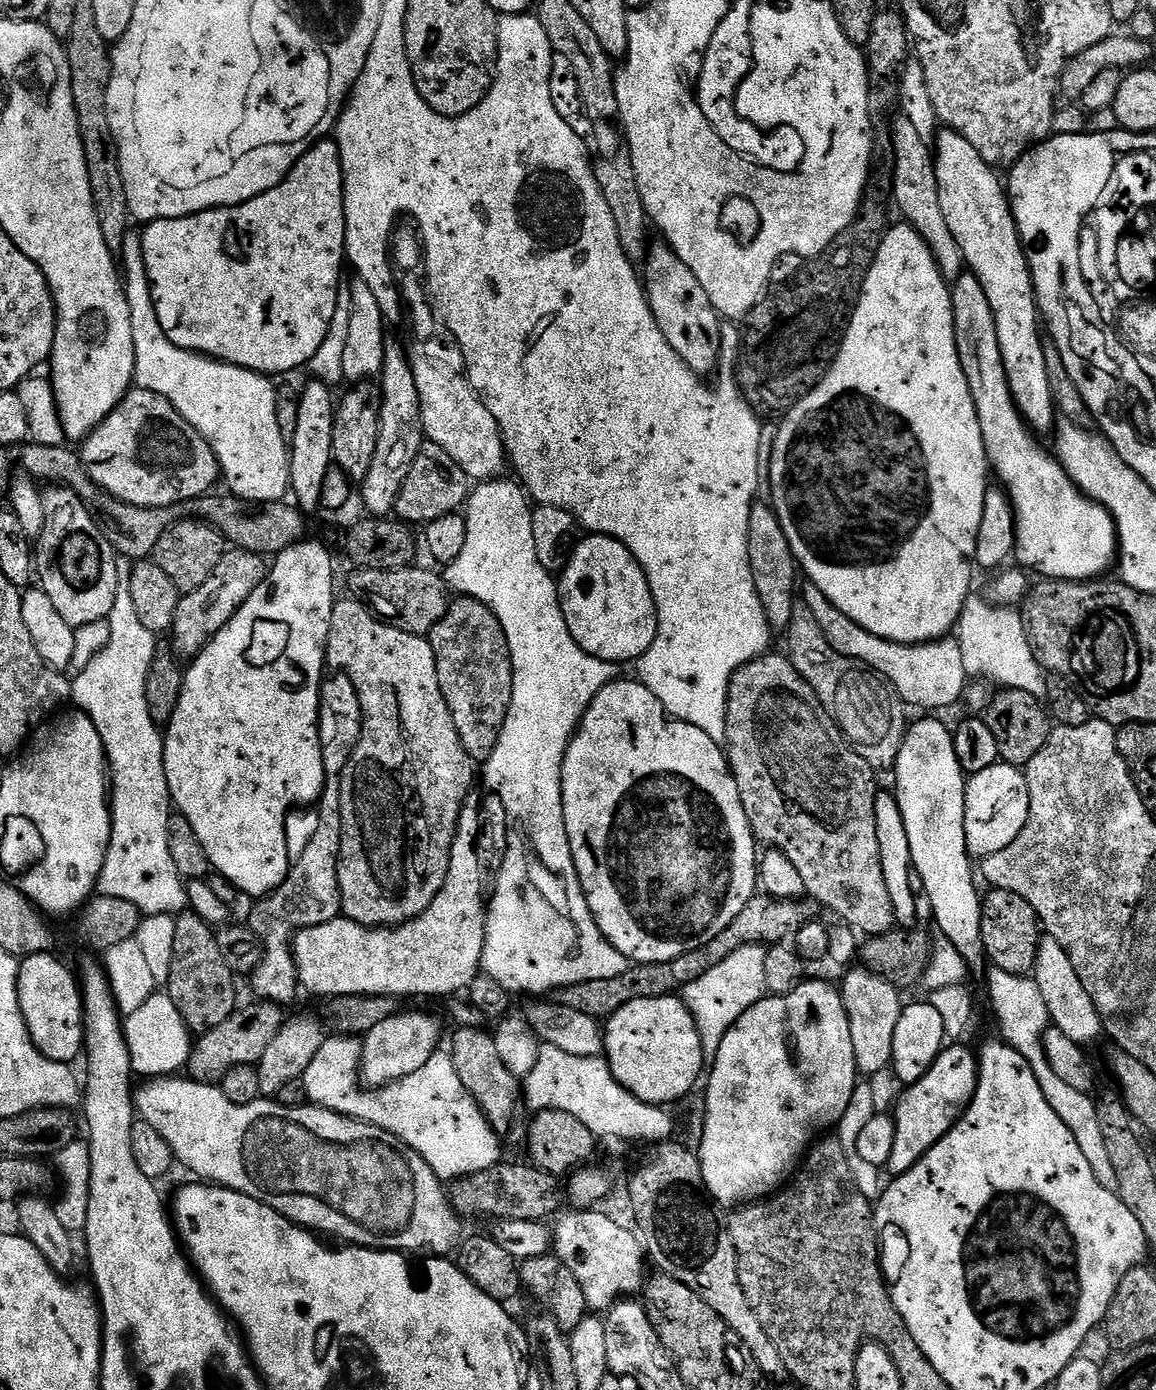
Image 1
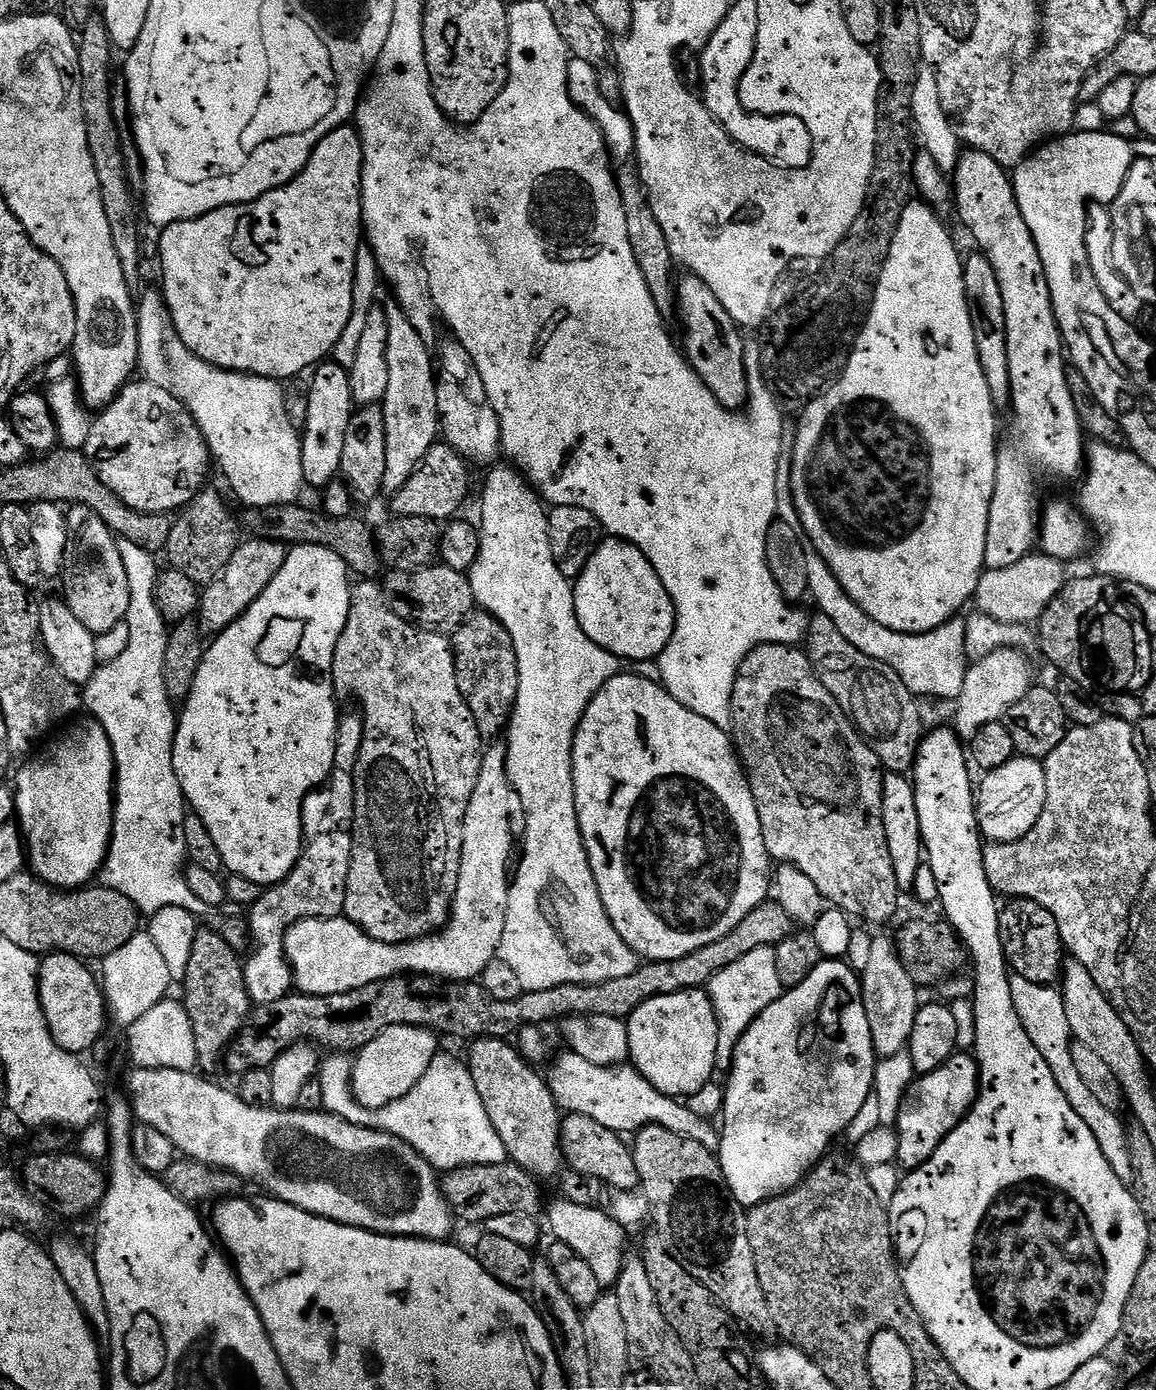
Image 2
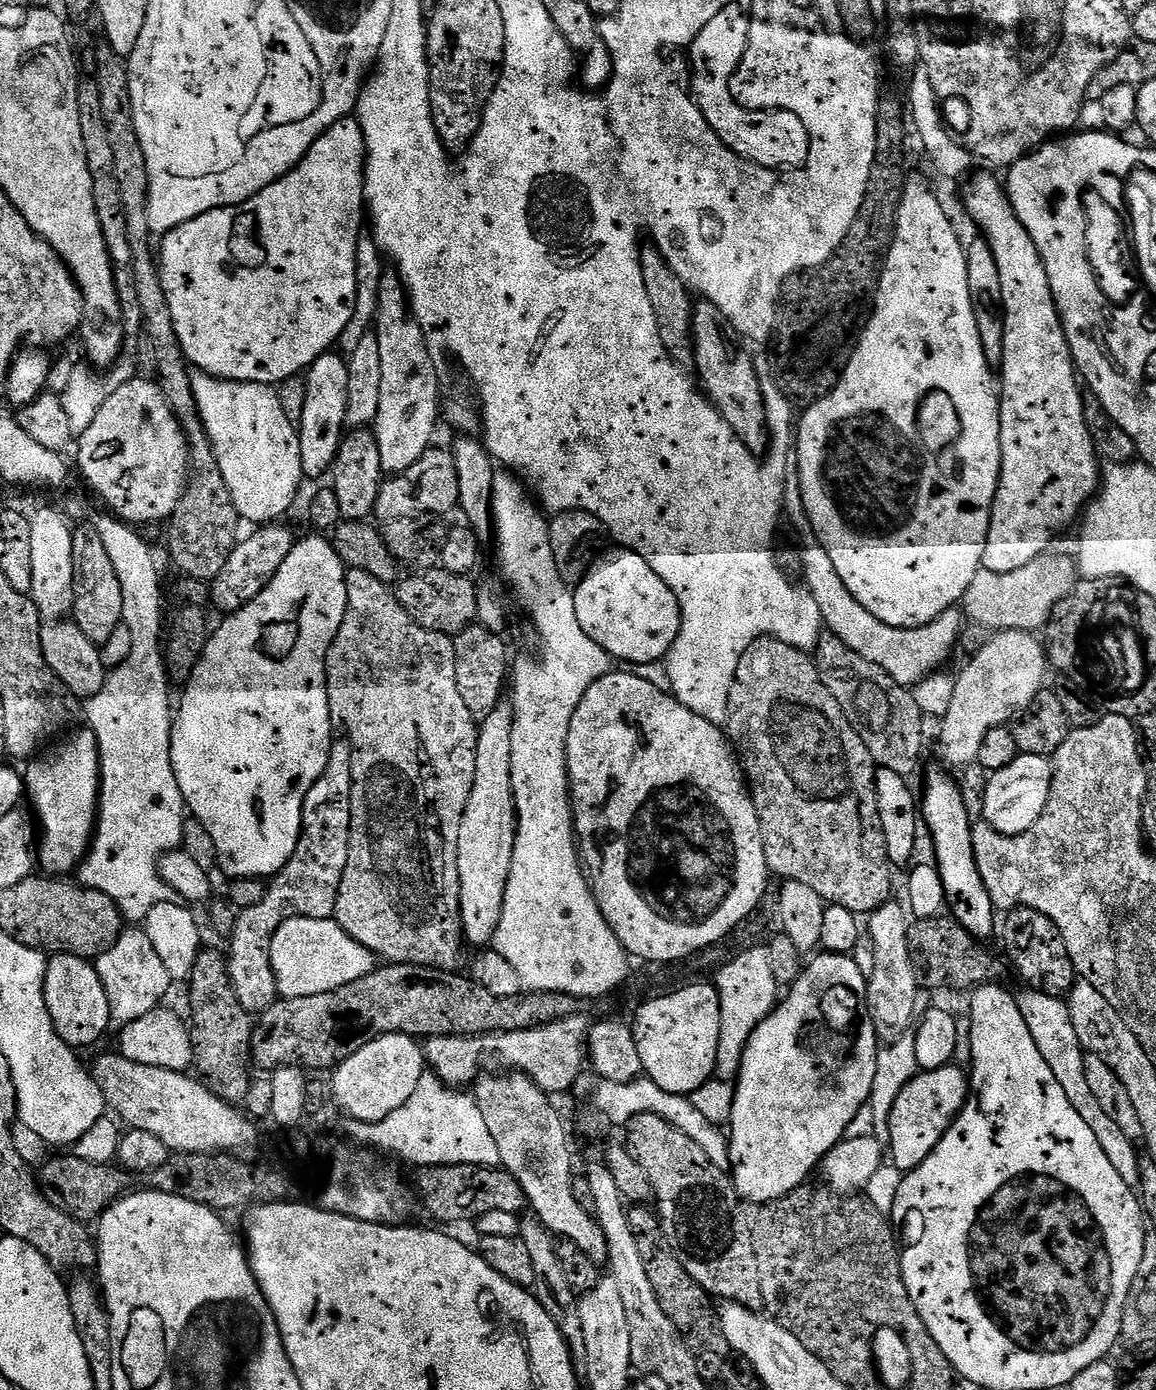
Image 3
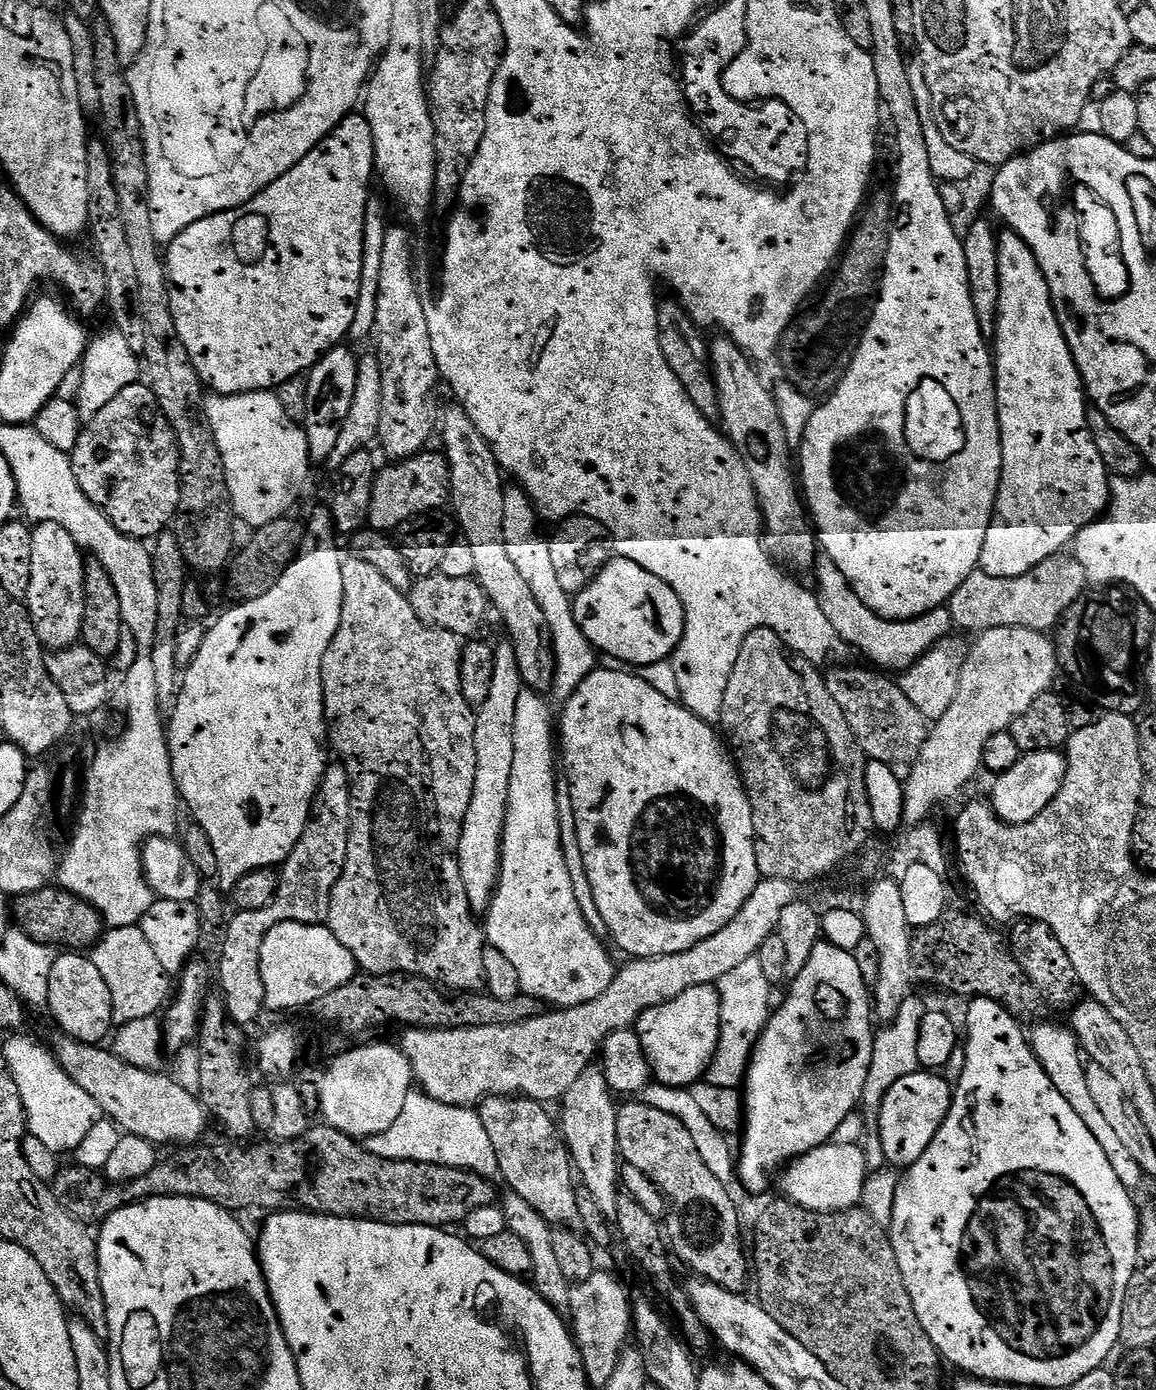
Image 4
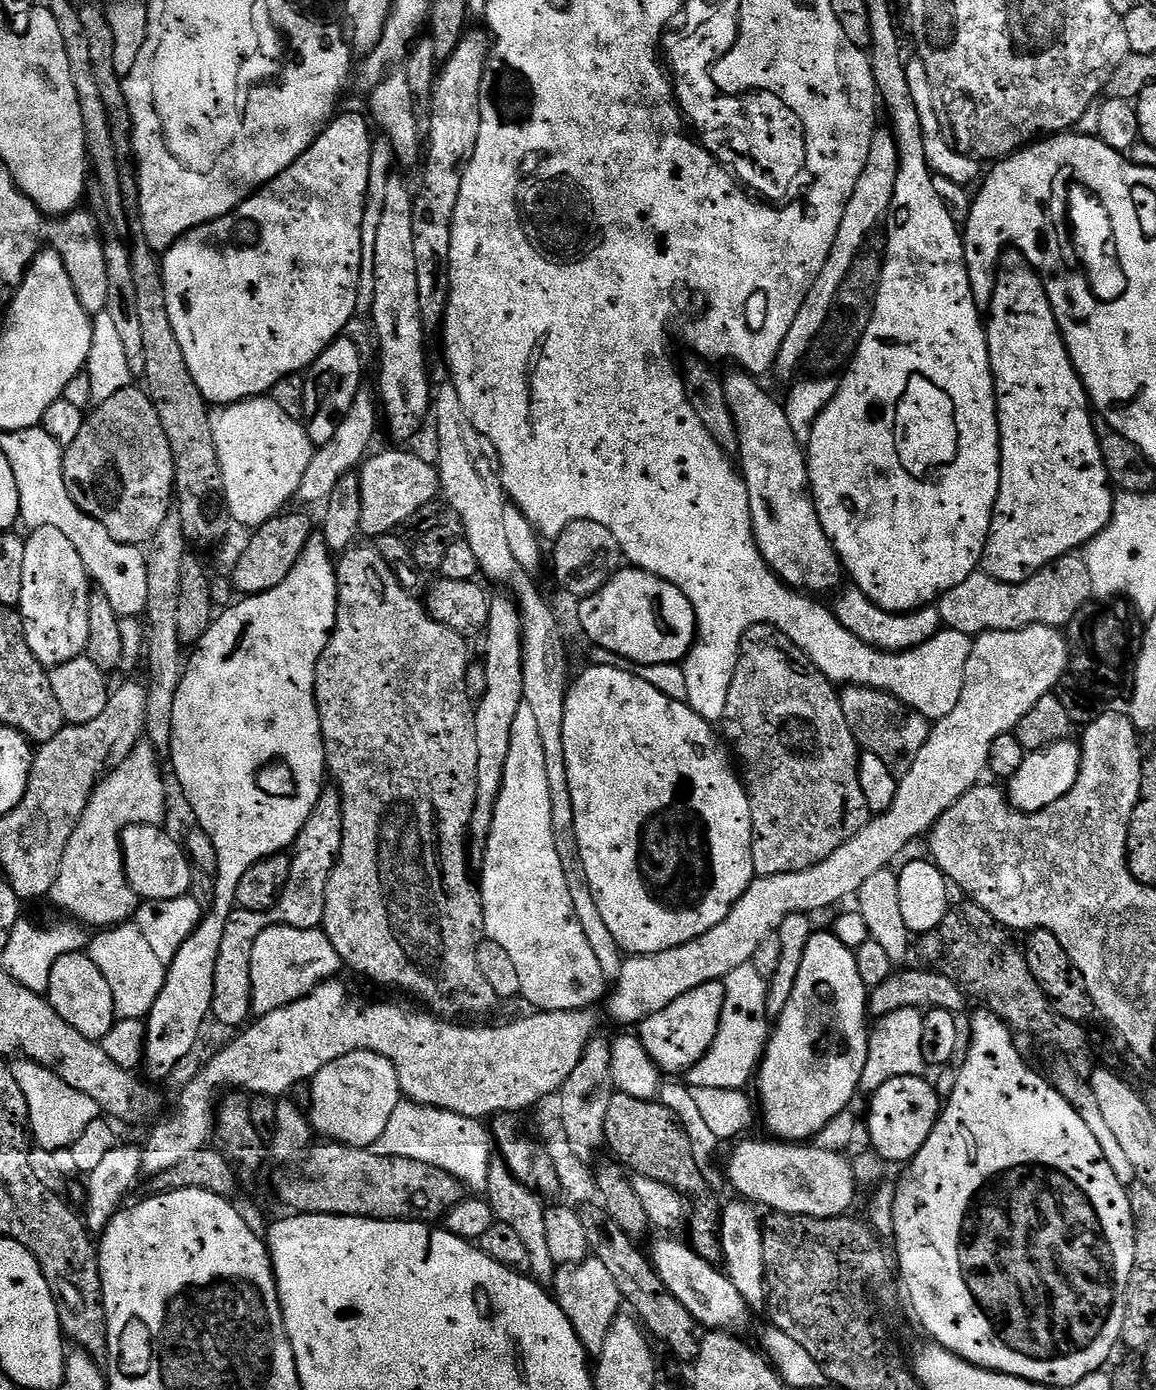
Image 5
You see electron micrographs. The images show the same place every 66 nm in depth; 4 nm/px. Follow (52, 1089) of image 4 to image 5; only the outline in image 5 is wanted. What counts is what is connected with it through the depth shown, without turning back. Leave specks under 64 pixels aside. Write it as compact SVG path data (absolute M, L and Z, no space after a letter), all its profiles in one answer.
M22 1058L15 1061L11 1069L26 1098L30 1134L37 1147L53 1154L62 1148L69 1149L90 1122L101 1117L101 1110L92 1098L86 1098L86 1094L62 1083L57 1075L41 1064Z

